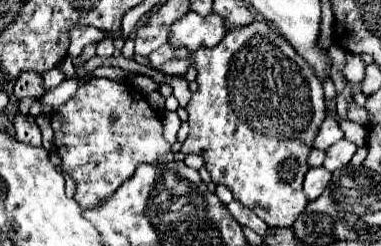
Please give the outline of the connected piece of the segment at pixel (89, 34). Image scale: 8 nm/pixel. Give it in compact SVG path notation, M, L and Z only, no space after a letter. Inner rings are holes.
M73 25L69 33L71 45L69 45L69 55L77 57L81 53L81 49L89 43L89 41L101 41L105 37L103 31L95 29L95 27L81 27L81 25Z

